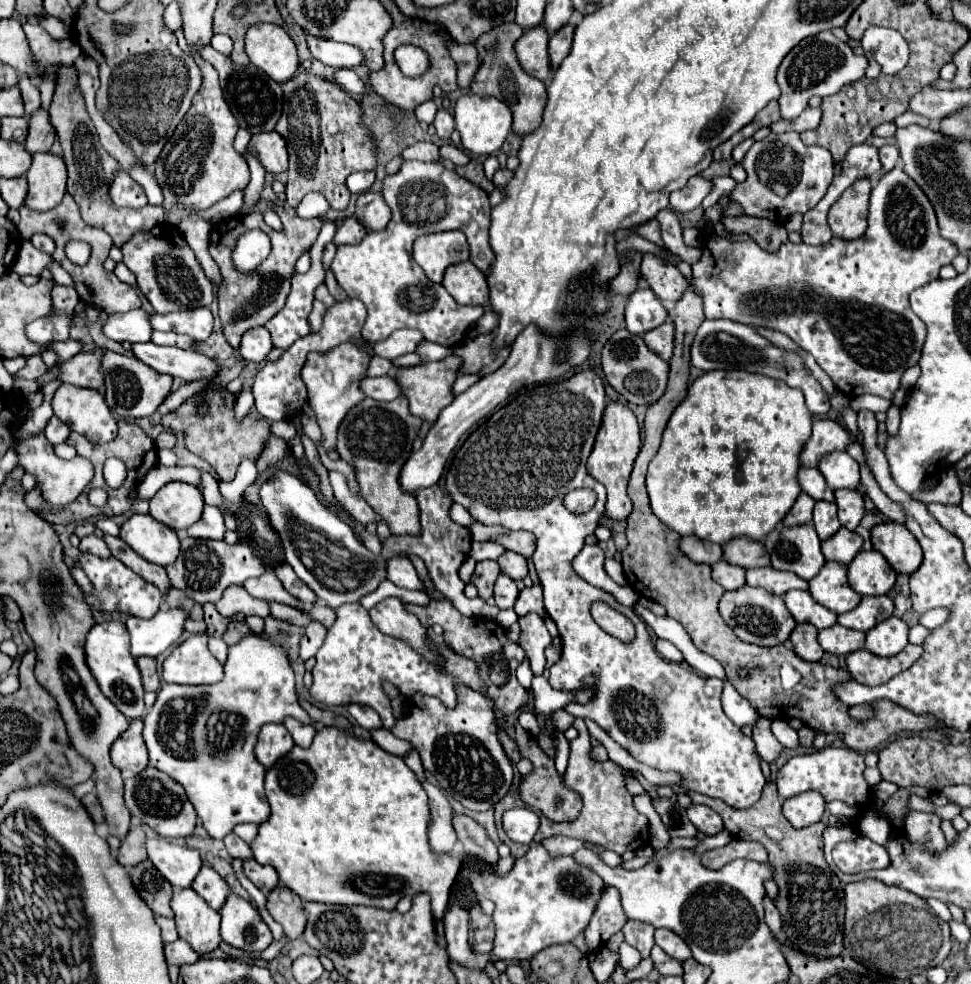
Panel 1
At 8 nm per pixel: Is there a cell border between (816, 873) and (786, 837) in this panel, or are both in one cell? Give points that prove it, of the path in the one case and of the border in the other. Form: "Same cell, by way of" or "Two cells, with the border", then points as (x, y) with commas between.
Same cell, by way of (809, 869)

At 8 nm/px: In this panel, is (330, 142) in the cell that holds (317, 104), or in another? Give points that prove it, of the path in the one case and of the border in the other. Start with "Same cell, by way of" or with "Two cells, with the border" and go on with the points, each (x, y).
Same cell, by way of (324, 118), (324, 136)

